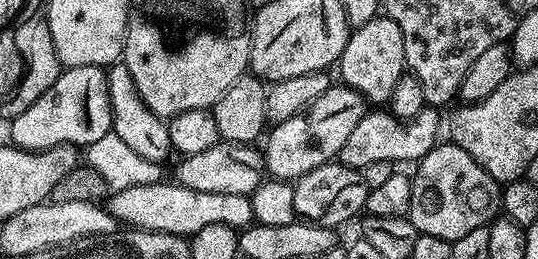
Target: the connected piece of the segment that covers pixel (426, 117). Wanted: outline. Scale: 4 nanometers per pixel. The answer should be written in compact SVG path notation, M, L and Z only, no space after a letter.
M426 107L415 115L415 119L404 122L394 117L388 111L367 111L359 124L351 130L351 135L345 142L339 154L340 164L352 169L364 170L371 167L371 163L392 161L410 161L416 163L432 151L439 144L440 133L443 133L443 121L436 108Z

